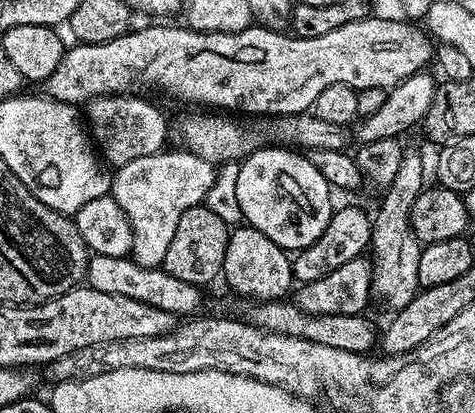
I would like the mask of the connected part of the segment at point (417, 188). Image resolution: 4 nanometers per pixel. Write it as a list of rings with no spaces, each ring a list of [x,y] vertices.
[[[410,148],[403,149],[396,180],[392,180],[392,184],[383,193],[386,195],[383,196],[378,211],[373,211],[372,214],[369,249],[372,251],[374,271],[370,296],[375,303],[387,306],[390,312],[403,310],[418,295],[420,289],[418,272],[423,243],[415,236],[410,217],[412,206],[416,204],[416,196],[420,196],[426,185],[426,170],[422,167],[421,156]]]

